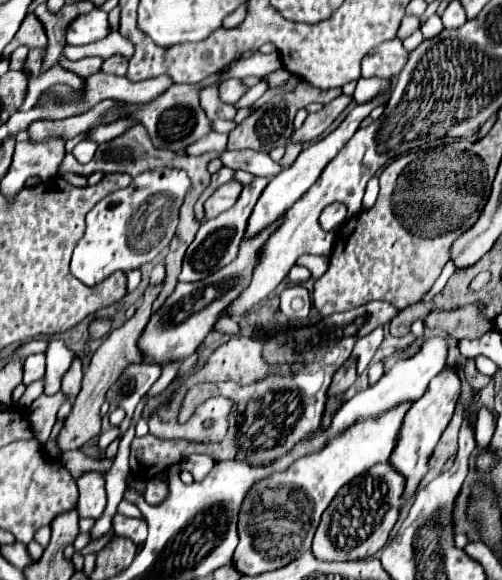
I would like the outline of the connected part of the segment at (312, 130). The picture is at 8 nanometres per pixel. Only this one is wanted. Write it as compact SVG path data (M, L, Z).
M338 96L338 98L334 98L334 102L326 104L322 110L308 114L304 124L298 130L294 130L292 142L306 144L306 142L316 140L336 120L336 116L350 104L350 100L352 100L350 96Z

